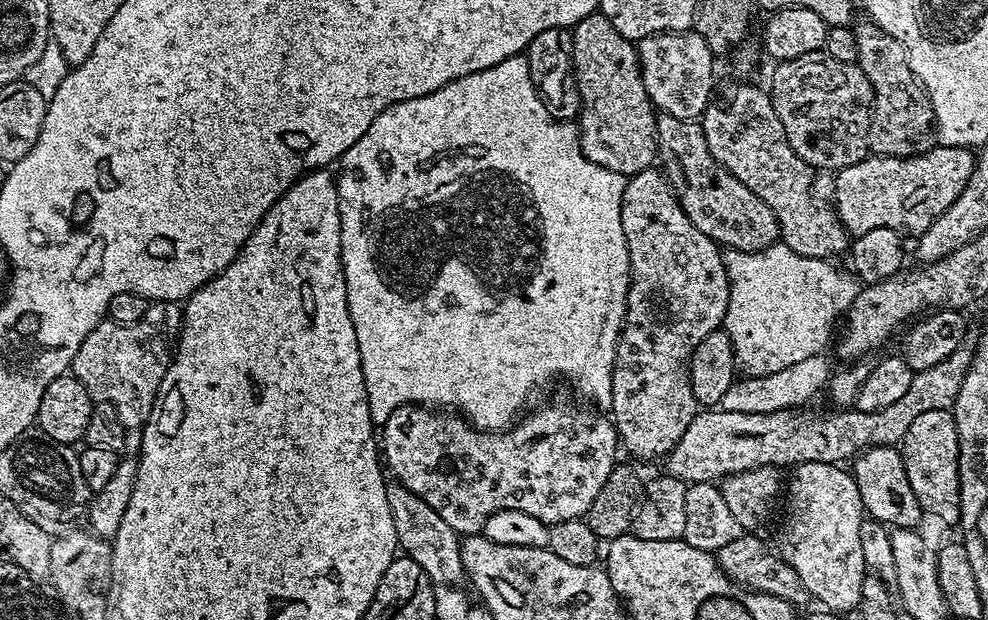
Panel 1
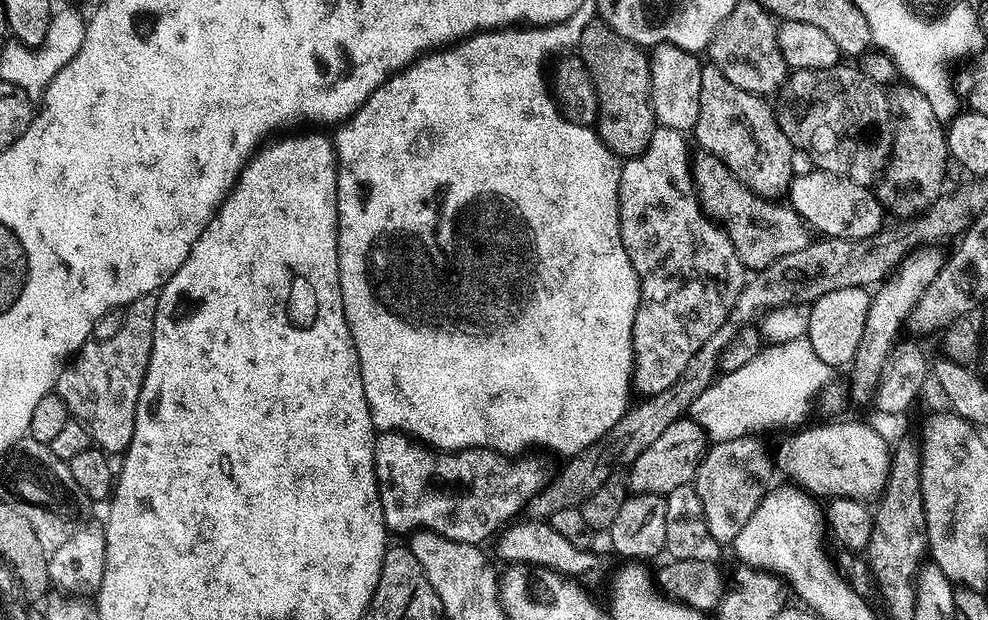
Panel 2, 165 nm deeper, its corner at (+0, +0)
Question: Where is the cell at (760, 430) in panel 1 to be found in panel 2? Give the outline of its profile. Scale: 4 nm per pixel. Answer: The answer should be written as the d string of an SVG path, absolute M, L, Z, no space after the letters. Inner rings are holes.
M690 416L680 417L672 422L665 432L629 465L629 489L637 495L658 493L667 496L676 490L678 486L693 481L697 468L704 459L704 453L707 452L709 446L710 439L703 427Z

